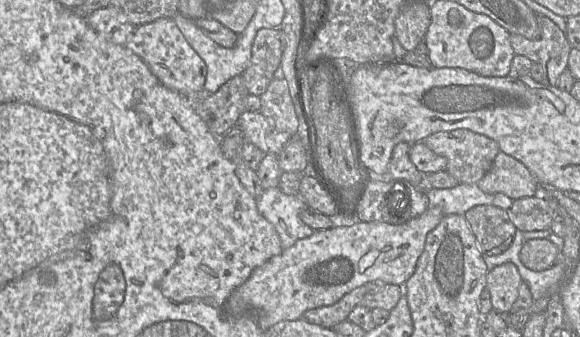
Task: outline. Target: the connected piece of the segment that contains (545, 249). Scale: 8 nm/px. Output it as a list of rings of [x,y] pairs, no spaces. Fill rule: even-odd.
[[[540,238],[527,240],[520,251],[523,265],[537,272],[551,268],[558,256],[558,248],[549,240]]]

